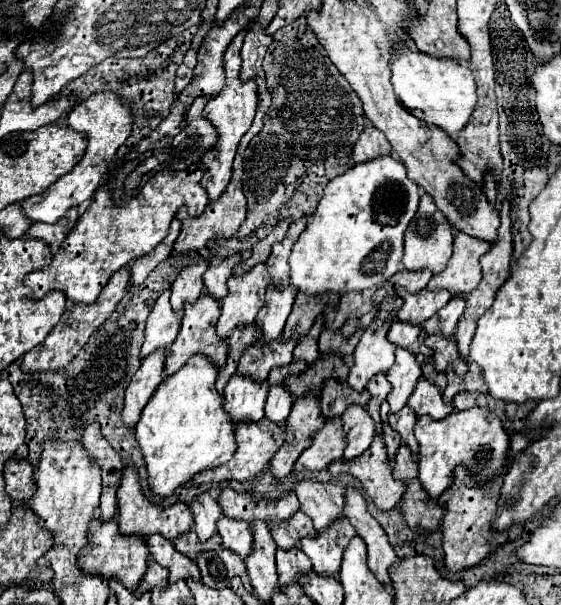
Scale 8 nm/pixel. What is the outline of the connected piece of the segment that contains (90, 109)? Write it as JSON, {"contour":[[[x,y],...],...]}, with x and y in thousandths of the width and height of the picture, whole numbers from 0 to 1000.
{"contour":[[[171,152],[160,162],[153,162],[150,169],[143,169],[121,192],[121,208],[132,212],[135,218],[153,221],[157,228],[157,248],[150,255],[150,261],[128,278],[125,288],[107,291],[93,307],[86,307],[71,324],[53,324],[46,331],[39,331],[39,347],[50,360],[57,360],[61,367],[89,367],[96,370],[103,360],[111,360],[128,340],[143,340],[146,334],[157,334],[168,321],[168,314],[175,311],[182,291],[193,281],[196,264],[203,261],[207,248],[225,235],[225,228],[235,218],[235,205],[239,205],[239,188],[228,175],[221,175],[214,169],[210,159],[196,155],[196,152]]]}

